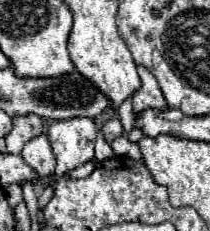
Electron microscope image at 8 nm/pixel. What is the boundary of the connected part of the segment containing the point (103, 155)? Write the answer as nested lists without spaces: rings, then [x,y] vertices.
[[[99,132],[97,142],[95,142],[95,160],[97,160],[97,162],[103,162],[103,160],[113,158],[113,156],[115,156],[115,154],[113,154],[111,146],[105,142],[105,138],[103,138],[103,136],[101,136],[101,132]]]

